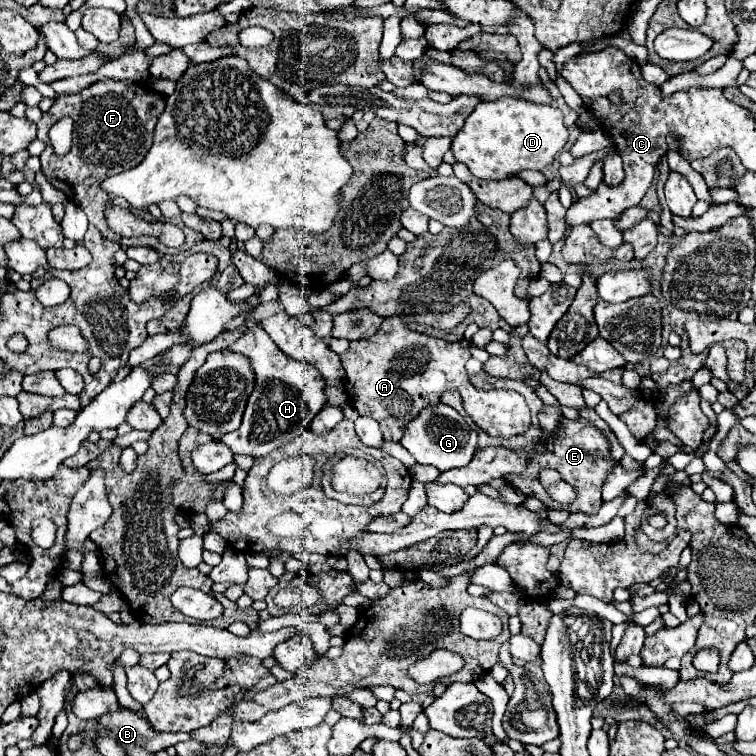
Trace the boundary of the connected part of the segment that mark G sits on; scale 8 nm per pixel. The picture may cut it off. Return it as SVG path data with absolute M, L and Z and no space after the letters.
M437 404L423 408L423 412L419 412L417 418L407 422L407 428L403 430L403 438L399 440L399 444L405 450L409 450L415 462L431 464L439 472L445 472L451 468L463 468L471 462L469 456L473 456L477 450L477 432L469 426L463 426L463 416L455 408Z

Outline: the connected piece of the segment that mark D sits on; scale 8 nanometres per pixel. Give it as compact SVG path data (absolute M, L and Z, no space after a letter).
M499 98L491 102L479 102L475 106L475 110L467 116L461 132L453 138L451 150L455 160L463 162L471 170L471 174L475 174L477 178L503 180L521 170L545 170L553 162L553 158L565 148L567 138L569 138L569 132L563 124L561 110L549 104L535 104L519 98Z

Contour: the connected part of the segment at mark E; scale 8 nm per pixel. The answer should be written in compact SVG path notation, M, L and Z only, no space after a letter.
M563 418L563 426L559 428L557 436L549 440L549 444L545 448L545 454L537 454L529 462L529 466L525 468L525 472L511 474L505 480L511 486L519 488L525 496L535 496L541 502L549 504L549 496L543 490L543 486L539 484L539 472L543 468L557 470L563 476L563 480L567 480L567 484L575 486L575 490L577 490L577 502L573 502L569 508L571 510L583 510L583 512L591 514L591 512L597 512L601 508L601 486L603 486L607 474L615 466L615 462L609 458L609 450L607 448L609 448L609 442L605 440L605 436L593 424L589 424L583 418L577 420L577 422Z

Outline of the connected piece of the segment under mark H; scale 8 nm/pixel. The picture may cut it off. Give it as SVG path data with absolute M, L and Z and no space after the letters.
M251 312L245 316L243 336L235 340L229 350L239 350L249 358L251 370L255 372L255 388L247 398L241 426L231 434L221 436L219 442L223 442L235 454L249 454L253 458L267 456L309 428L315 414L327 404L327 380L315 366L283 354L269 334L259 326L259 322L251 318Z

